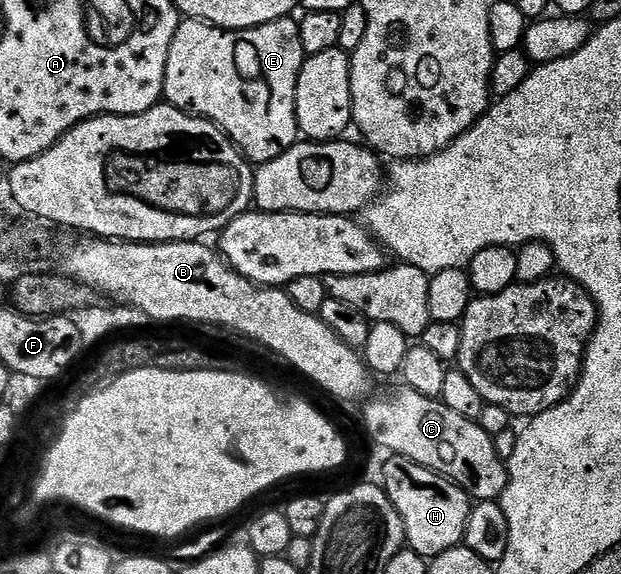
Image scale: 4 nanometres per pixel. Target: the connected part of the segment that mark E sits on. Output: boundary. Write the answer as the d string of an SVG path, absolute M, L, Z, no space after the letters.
M285 18L275 20L269 24L260 24L257 28L215 28L213 24L205 24L203 20L185 19L181 23L179 30L174 34L170 54L166 62L166 78L164 79L163 99L174 108L180 108L193 116L200 117L201 120L209 120L211 124L216 124L228 135L228 139L239 148L245 160L253 165L259 166L278 158L286 150L290 150L298 143L298 137L292 133L292 120L296 116L296 87L298 86L298 74L302 70L306 57L302 50L302 38L300 37L300 26L295 19Z

